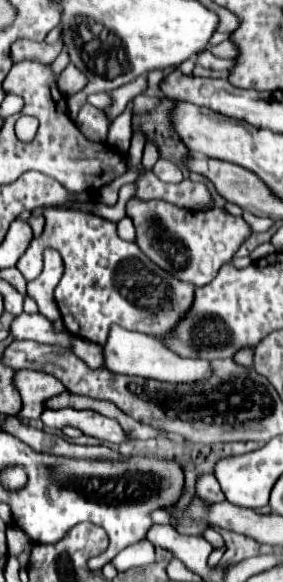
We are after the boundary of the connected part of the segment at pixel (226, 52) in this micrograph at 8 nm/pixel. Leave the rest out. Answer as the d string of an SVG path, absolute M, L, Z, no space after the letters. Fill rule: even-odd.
M226 40L226 42L218 44L218 46L212 46L210 52L212 52L214 56L218 56L218 58L236 58L236 56L238 56L238 48L236 48L236 44L230 42L230 40Z

